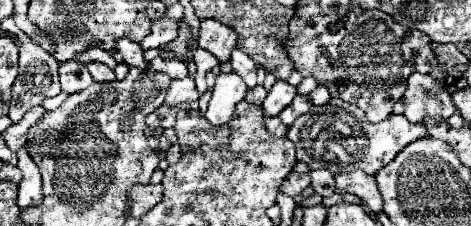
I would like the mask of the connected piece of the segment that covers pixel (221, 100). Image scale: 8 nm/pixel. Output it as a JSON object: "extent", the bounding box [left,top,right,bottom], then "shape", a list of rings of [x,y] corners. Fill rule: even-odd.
{"extent":[206,73,248,125],"shape":[[[220,73],[216,77],[216,85],[212,91],[212,99],[208,103],[206,119],[212,125],[224,125],[232,119],[234,107],[244,99],[248,87],[236,73]]]}

